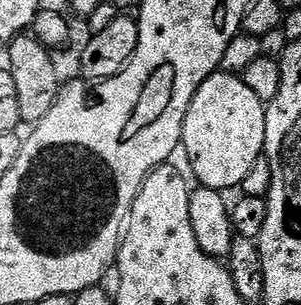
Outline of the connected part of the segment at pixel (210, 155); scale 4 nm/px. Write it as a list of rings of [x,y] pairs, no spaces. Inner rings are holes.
[[[221,71],[213,73],[196,91],[192,103],[188,107],[188,115],[182,128],[181,148],[186,149],[186,157],[190,160],[190,169],[199,186],[204,189],[237,190],[241,186],[244,175],[252,171],[252,163],[264,155],[266,148],[266,105],[242,81],[241,76]]]

